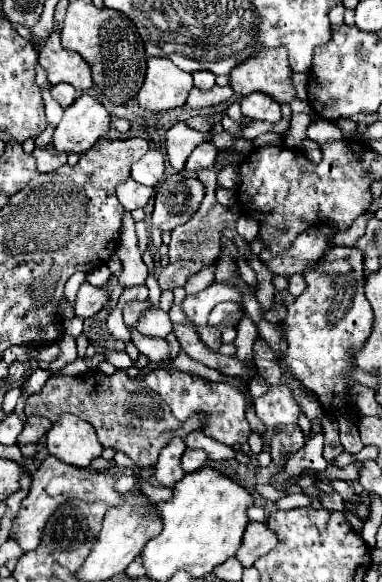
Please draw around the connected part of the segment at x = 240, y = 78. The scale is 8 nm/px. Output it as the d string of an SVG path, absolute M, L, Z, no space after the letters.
M282 47L262 49L254 59L248 59L240 63L240 67L232 69L230 87L240 97L264 93L280 105L290 103L296 97L296 89L292 83L292 69L288 65L288 53Z

